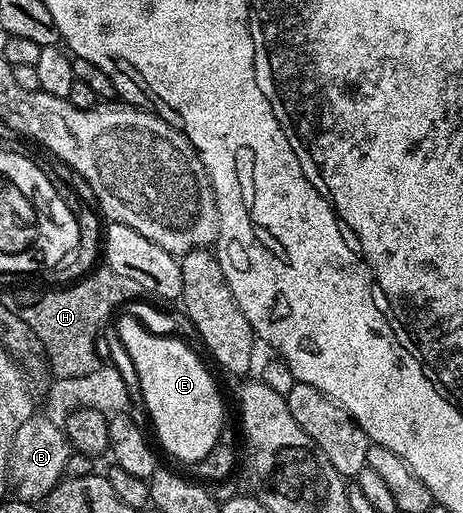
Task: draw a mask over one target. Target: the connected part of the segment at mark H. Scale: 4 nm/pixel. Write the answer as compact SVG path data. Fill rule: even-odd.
M109 266L95 267L73 282L75 284L67 288L58 288L41 297L44 302L42 351L49 371L54 371L53 375L60 380L84 378L84 374L92 374L100 367L98 346L100 350L100 337L107 327L105 324L109 322L110 315L112 320L121 304L129 302L130 296L126 291L138 288L136 281L124 278L124 274L116 274L116 270Z

